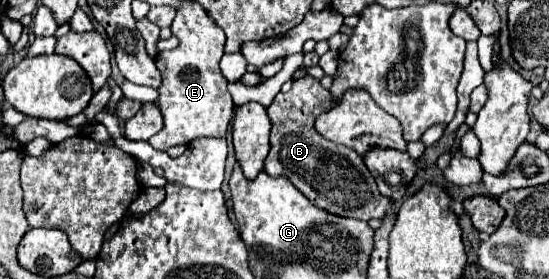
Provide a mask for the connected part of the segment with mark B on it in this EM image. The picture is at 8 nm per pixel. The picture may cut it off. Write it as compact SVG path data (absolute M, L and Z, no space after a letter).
M302 77L292 81L288 93L278 93L268 107L270 129L270 153L264 169L270 177L286 177L294 187L310 199L316 207L338 217L350 217L360 221L382 219L392 201L378 193L376 181L366 169L362 157L338 143L332 143L314 131L314 119L324 111L330 93L314 77Z

